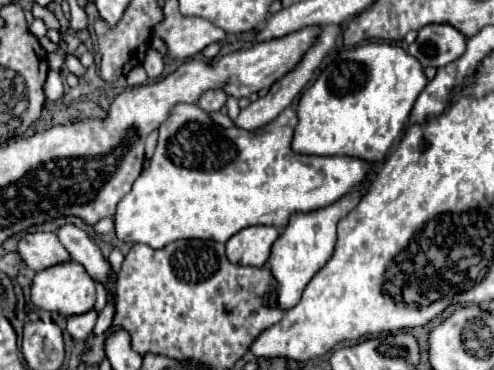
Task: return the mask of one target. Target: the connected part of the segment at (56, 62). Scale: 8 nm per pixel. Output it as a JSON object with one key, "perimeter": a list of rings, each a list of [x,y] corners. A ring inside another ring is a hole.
{"perimeter":[[[59,43],[61,47],[59,47],[59,51],[55,51],[55,53],[49,53],[47,55],[47,59],[49,59],[49,69],[53,69],[53,71],[59,71],[61,67],[63,67],[63,55],[65,55],[65,43]]]}

